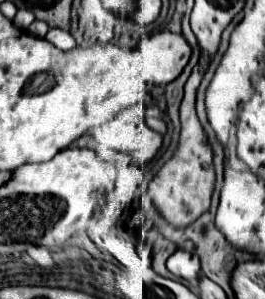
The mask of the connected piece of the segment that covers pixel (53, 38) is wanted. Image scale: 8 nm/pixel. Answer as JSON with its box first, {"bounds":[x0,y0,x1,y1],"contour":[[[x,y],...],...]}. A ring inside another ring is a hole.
{"bounds":[45,29,75,49],"contour":[[[49,29],[49,33],[45,37],[49,39],[49,43],[53,43],[59,49],[71,49],[75,45],[73,35],[65,29]]]}

